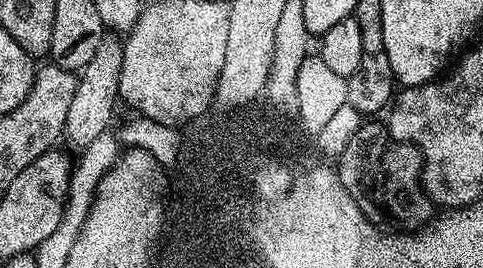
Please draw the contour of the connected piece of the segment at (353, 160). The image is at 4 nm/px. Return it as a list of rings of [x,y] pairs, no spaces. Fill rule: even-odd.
[[[363,123],[361,128],[352,135],[342,156],[336,160],[336,171],[344,190],[360,206],[360,210],[372,223],[379,226],[393,226],[399,233],[417,232],[425,228],[431,220],[435,219],[436,208],[426,191],[422,188],[422,155],[415,144],[395,140],[390,134],[389,127],[385,123]]]

